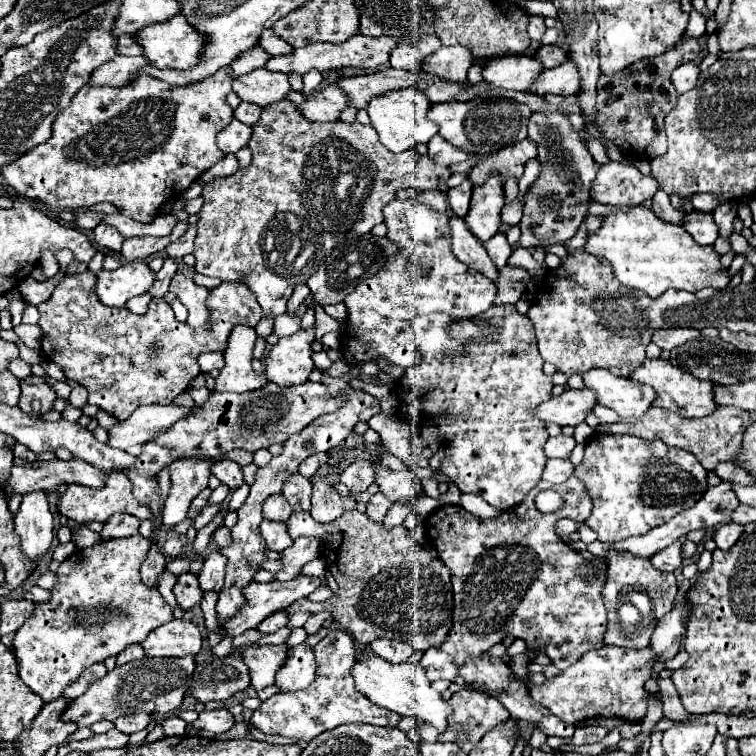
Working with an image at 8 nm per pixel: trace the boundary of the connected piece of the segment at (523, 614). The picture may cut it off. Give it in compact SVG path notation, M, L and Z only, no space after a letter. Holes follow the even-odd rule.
M572 475L562 485L550 485L542 481L536 489L532 489L526 499L514 507L504 511L500 517L494 519L480 519L460 505L442 505L434 513L430 513L424 521L426 533L438 551L440 559L452 571L452 587L454 587L454 625L448 641L438 649L432 647L424 651L420 665L426 669L428 681L448 679L452 681L458 675L458 667L466 657L476 657L486 653L492 645L500 643L506 635L520 637L528 643L528 649L540 649L546 653L558 669L568 669L576 663L586 651L600 649L604 645L602 637L606 631L606 609L602 603L602 587L606 577L596 577L596 581L584 581L576 577L576 569L584 565L582 555L578 555L568 543L564 543L556 531L554 523L562 517L586 521L592 509L592 499L586 491L582 479ZM542 489L554 489L562 493L562 509L552 513L540 513L536 509L536 495Z

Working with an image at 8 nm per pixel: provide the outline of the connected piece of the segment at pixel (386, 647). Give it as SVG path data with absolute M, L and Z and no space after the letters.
M374 639L370 643L370 649L374 655L384 657L390 663L406 663L412 655L412 647L404 641L388 641L388 639Z

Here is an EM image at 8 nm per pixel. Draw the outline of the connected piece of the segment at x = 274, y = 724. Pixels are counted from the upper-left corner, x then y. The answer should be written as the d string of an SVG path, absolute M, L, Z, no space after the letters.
M330 631L316 647L316 679L308 689L296 693L276 693L266 699L250 717L252 727L266 735L286 735L294 739L312 741L324 731L330 731L344 723L370 723L382 727L396 727L400 721L398 713L372 705L362 693L354 689L352 681L352 665L354 659L354 641L344 631Z

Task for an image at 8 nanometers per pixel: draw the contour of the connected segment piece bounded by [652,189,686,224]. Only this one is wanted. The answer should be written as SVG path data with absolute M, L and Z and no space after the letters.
M658 189L658 193L652 197L652 211L658 215L659 218L674 224L682 224L686 212L679 214L674 212L674 207L670 203L668 193L664 193L662 189Z

